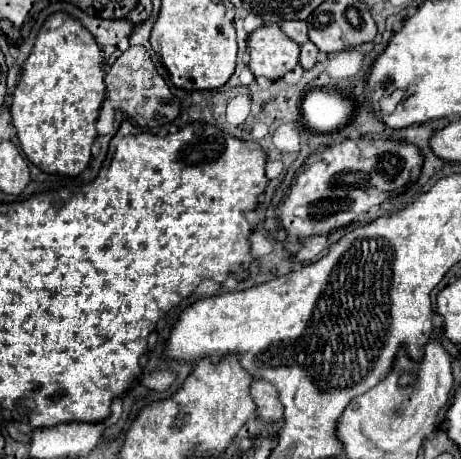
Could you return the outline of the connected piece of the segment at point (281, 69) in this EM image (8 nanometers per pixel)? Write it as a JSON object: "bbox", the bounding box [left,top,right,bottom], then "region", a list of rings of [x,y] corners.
{"bbox":[247,24,299,80],"region":[[[277,24],[251,32],[247,46],[251,52],[249,68],[255,78],[265,76],[267,80],[279,80],[299,62],[299,44],[289,40]]]}

